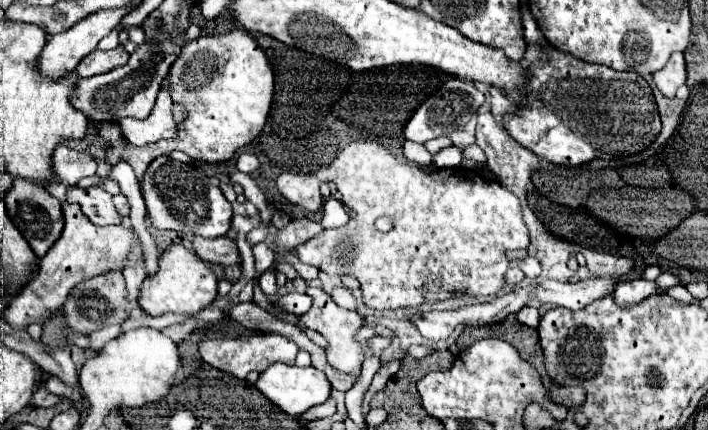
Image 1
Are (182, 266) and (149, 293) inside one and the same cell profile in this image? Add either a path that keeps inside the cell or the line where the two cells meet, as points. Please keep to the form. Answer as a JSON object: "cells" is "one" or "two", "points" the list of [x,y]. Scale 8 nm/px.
{"cells":"one","points":[[170,284]]}

